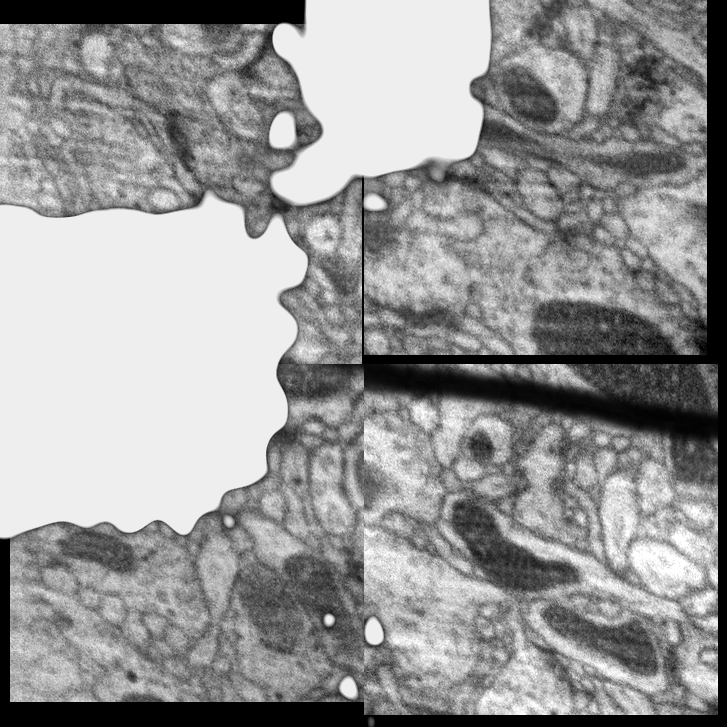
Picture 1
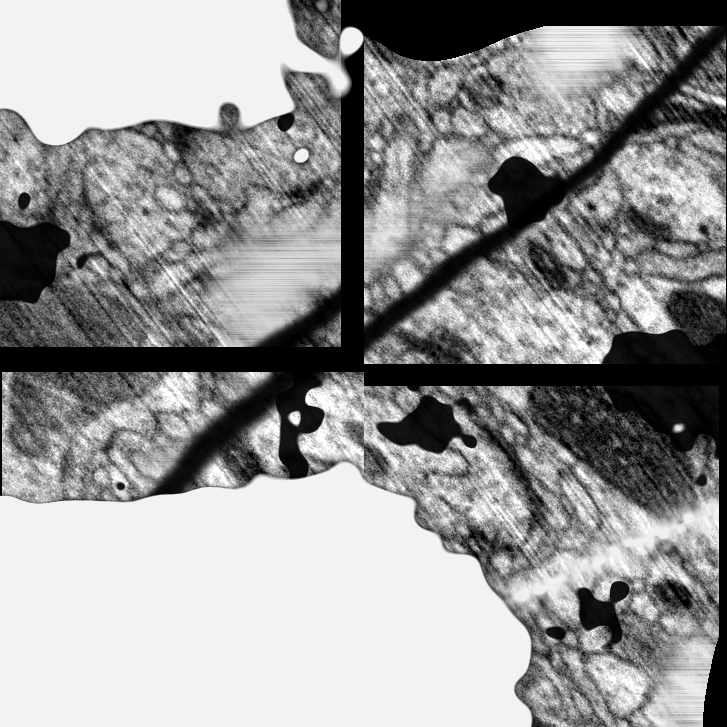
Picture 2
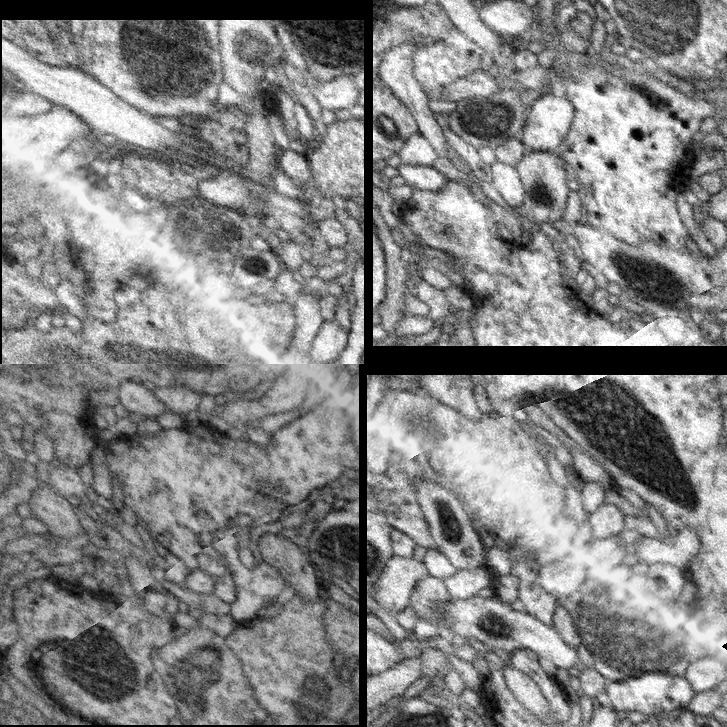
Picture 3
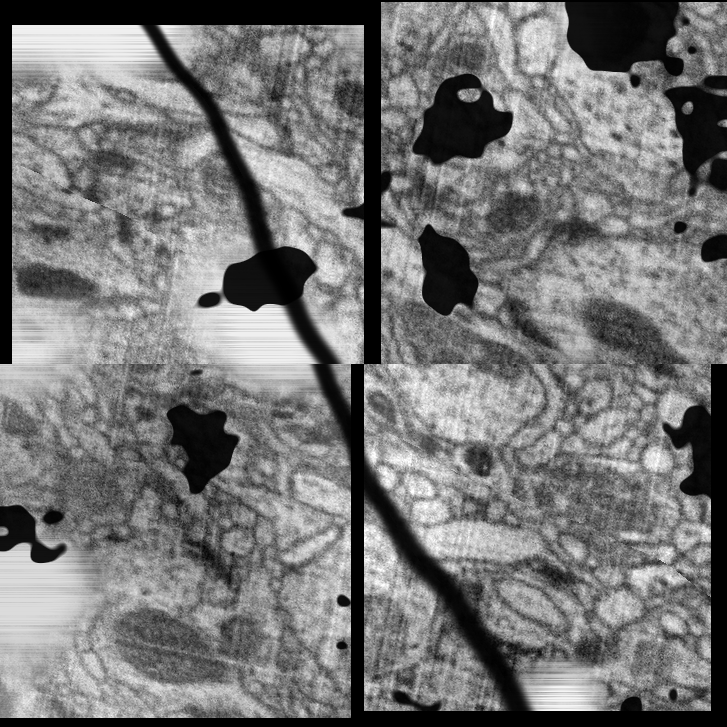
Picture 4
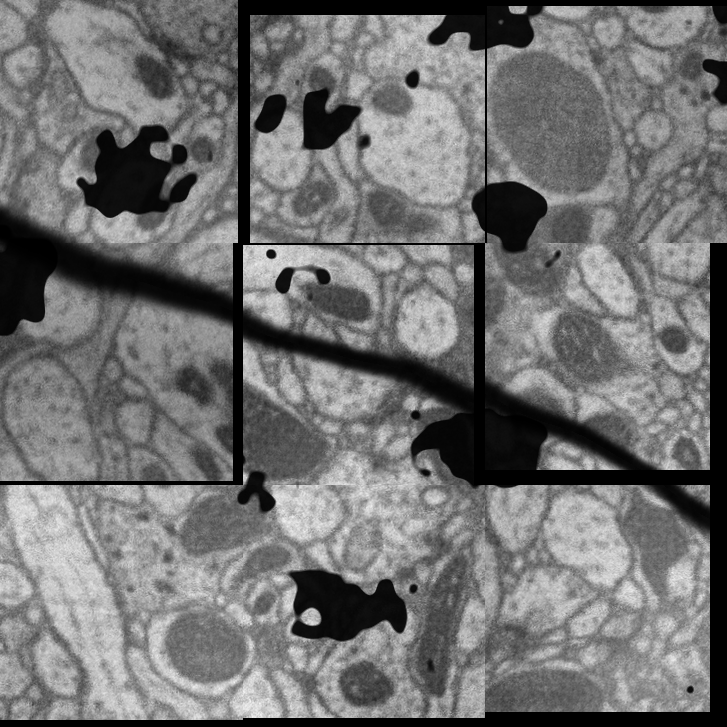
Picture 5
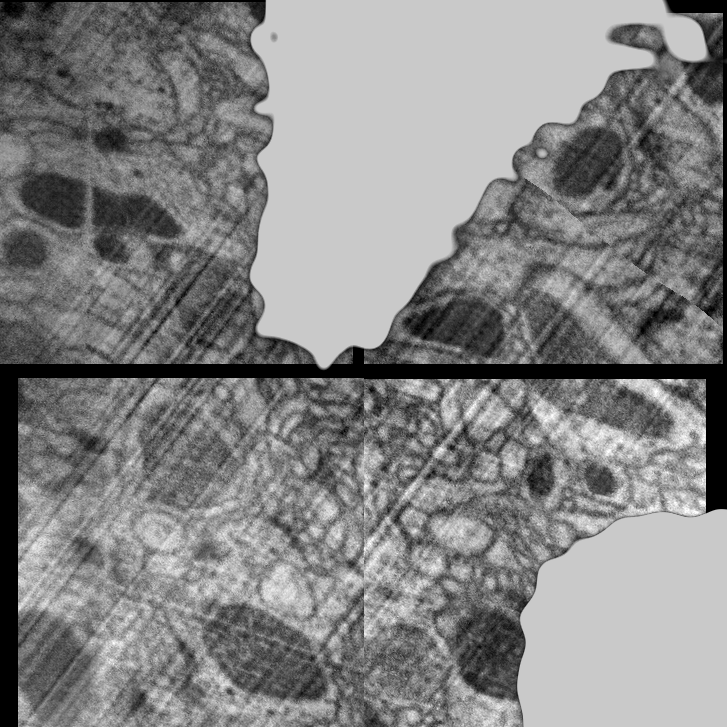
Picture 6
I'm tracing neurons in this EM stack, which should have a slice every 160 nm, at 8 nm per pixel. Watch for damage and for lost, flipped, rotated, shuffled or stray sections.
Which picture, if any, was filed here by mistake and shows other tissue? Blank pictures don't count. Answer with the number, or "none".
5

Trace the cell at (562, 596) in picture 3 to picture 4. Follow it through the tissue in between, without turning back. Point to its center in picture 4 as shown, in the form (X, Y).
(539, 455)

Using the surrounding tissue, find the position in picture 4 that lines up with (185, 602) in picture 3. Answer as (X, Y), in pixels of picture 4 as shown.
(234, 562)

